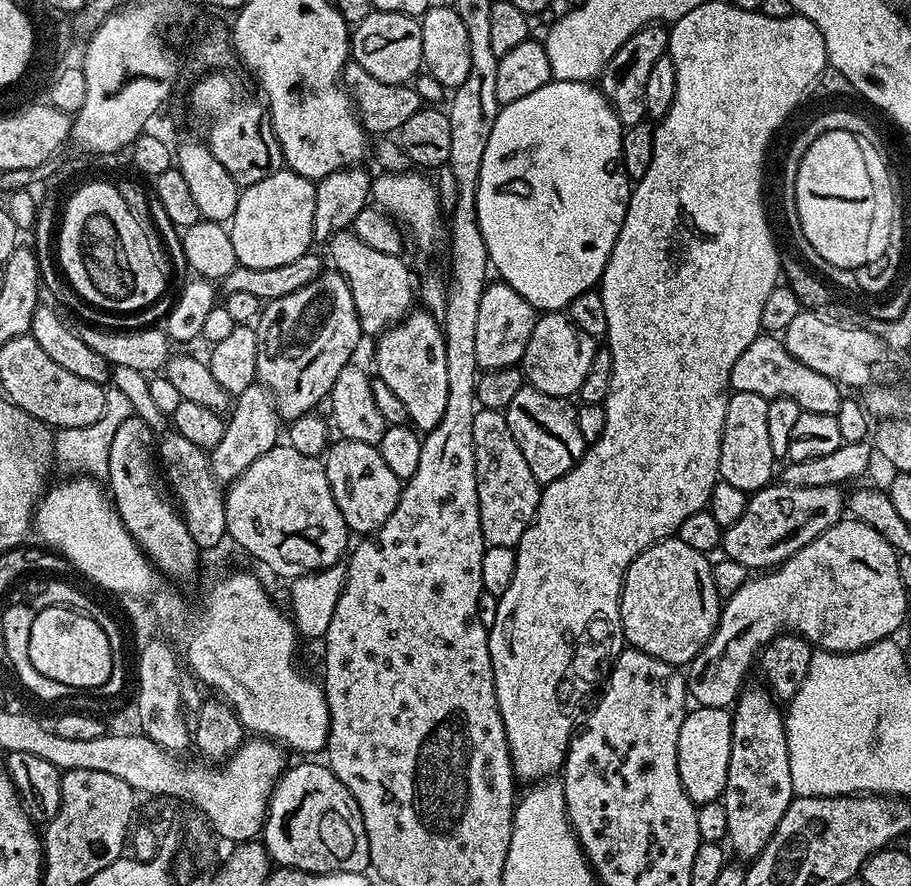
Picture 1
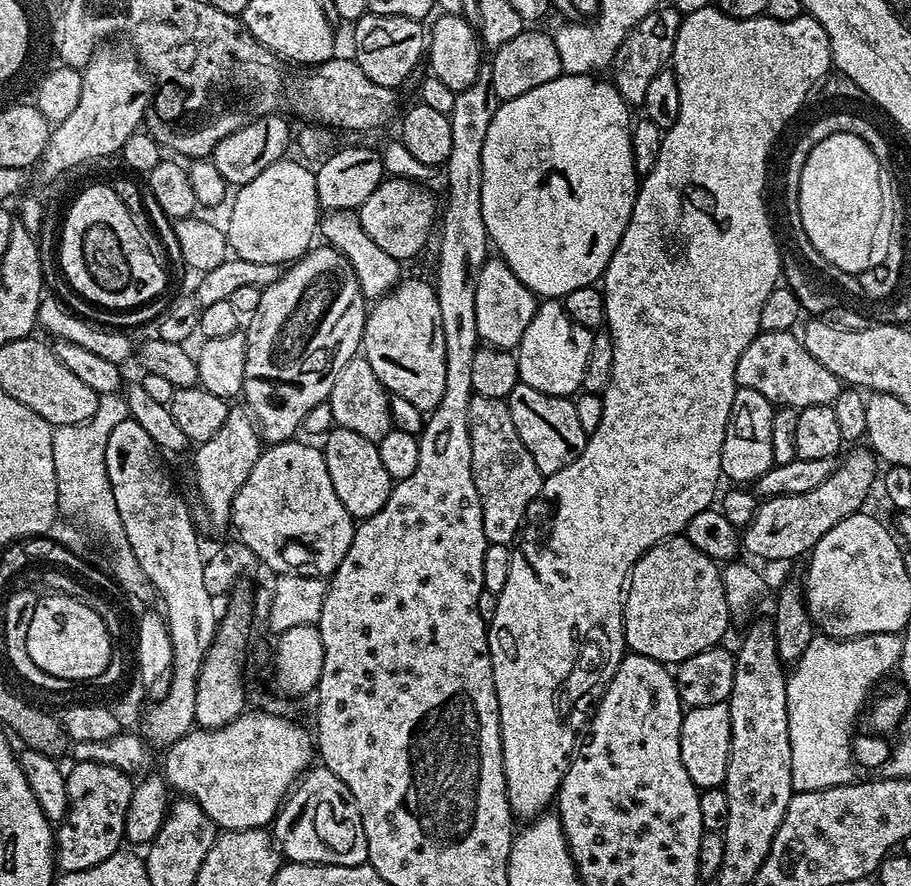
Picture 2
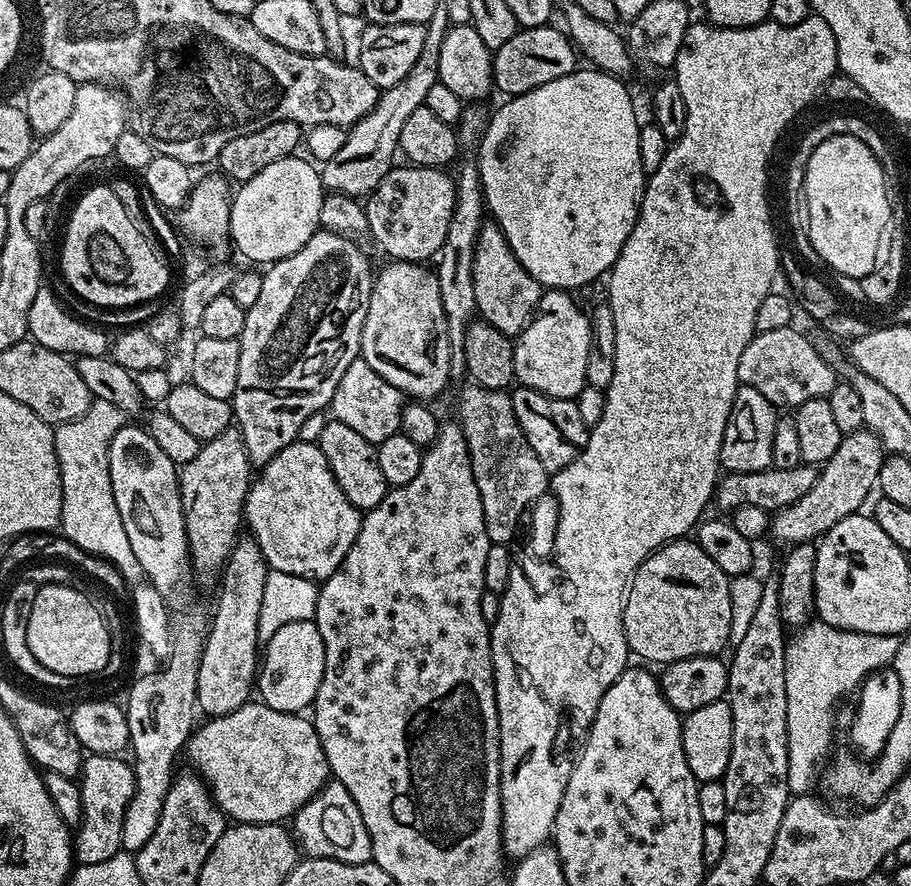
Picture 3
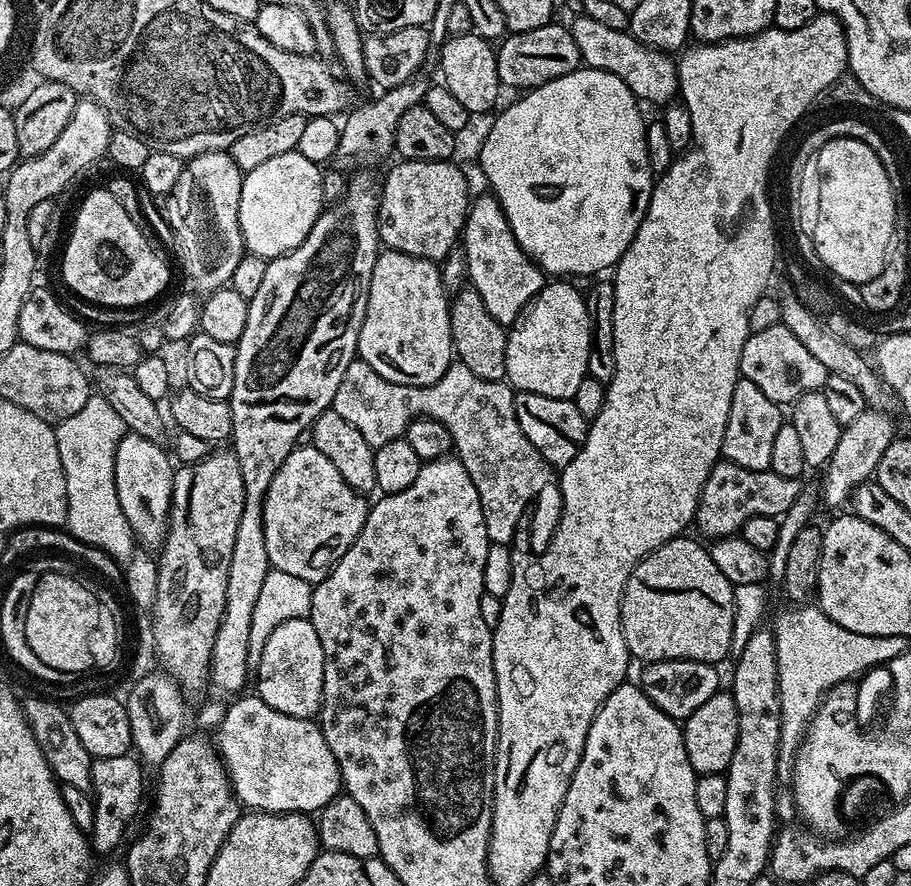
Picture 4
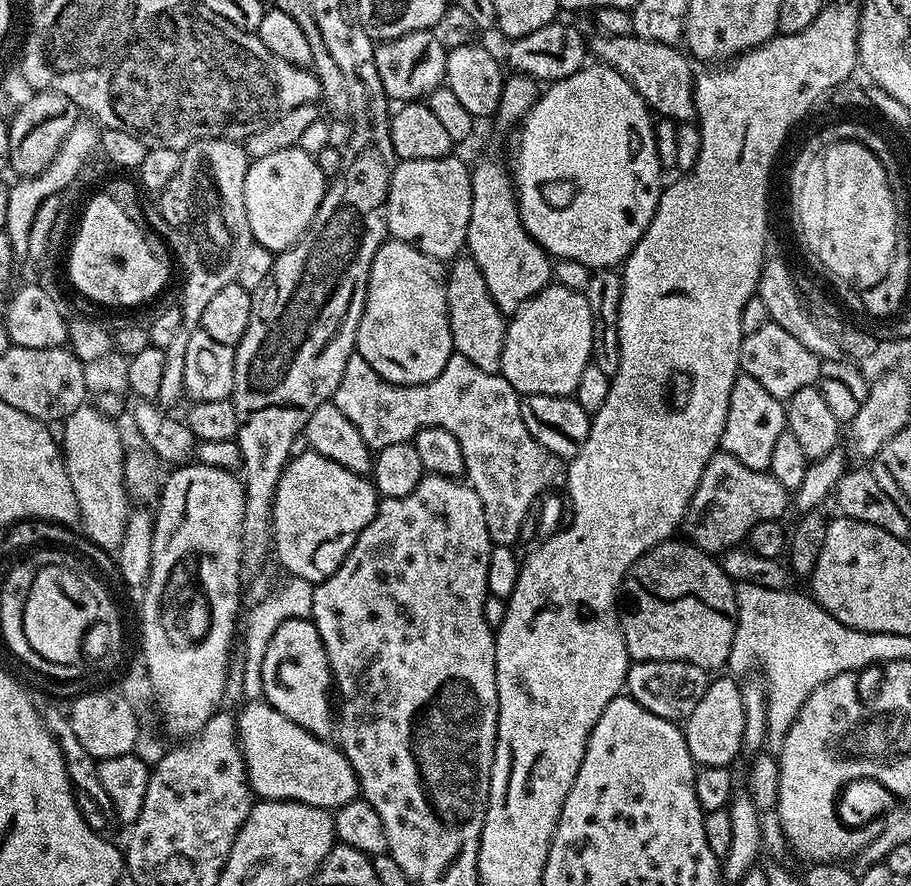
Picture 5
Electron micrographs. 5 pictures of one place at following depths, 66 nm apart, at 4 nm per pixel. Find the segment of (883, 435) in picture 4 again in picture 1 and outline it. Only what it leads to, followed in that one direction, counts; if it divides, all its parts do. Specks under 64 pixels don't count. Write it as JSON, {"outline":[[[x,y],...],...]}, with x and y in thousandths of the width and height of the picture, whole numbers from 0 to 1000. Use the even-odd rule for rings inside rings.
{"outline":[[[849,544],[834,551],[822,559],[819,576],[810,585],[810,589],[794,599],[790,613],[794,626],[822,643],[855,640],[872,624],[925,586],[929,562],[923,555],[925,554],[919,547],[869,550],[859,544]]]}

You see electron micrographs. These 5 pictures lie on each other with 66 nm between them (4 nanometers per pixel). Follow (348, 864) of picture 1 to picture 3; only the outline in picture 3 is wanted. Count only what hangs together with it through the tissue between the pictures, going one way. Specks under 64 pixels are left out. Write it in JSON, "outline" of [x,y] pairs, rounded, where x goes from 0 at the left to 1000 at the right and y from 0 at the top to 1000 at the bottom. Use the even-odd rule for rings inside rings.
{"outline":[[[368,883],[358,884],[347,898],[324,916],[318,935],[326,954],[333,960],[335,957],[339,967],[362,968],[381,975],[403,975],[407,972],[406,941],[380,887]]]}

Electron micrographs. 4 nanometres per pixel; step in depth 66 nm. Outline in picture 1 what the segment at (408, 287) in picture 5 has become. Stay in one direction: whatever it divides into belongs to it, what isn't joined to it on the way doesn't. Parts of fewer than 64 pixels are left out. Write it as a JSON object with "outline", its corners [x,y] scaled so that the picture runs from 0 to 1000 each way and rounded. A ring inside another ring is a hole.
{"outline":[[[449,351],[442,361],[417,376],[412,385],[412,423],[437,445],[451,482],[468,489],[481,481],[490,463],[490,386],[484,362],[470,351],[457,351]]]}

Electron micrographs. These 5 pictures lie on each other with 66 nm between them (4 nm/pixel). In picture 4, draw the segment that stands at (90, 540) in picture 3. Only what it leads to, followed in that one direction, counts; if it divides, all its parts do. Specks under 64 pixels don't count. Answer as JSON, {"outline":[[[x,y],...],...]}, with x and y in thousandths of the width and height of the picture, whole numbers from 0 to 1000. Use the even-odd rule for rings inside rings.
{"outline":[[[102,445],[97,448],[94,458],[90,458],[90,463],[86,463],[86,467],[77,467],[77,472],[65,475],[60,480],[60,485],[61,498],[64,499],[64,517],[68,517],[68,535],[72,535],[72,562],[75,563],[74,599],[78,600],[81,607],[86,607],[108,621],[116,621],[116,625],[121,625],[121,630],[128,632],[132,638],[139,638],[146,624],[150,622],[151,611],[146,604],[143,589],[139,588],[137,580],[134,578],[134,571],[131,570],[130,564],[130,553],[126,552],[126,509],[130,508],[130,501],[134,499],[134,494],[138,489],[134,471],[125,464],[125,458],[121,458],[121,454],[116,454],[116,449],[112,449],[108,445]]]}

